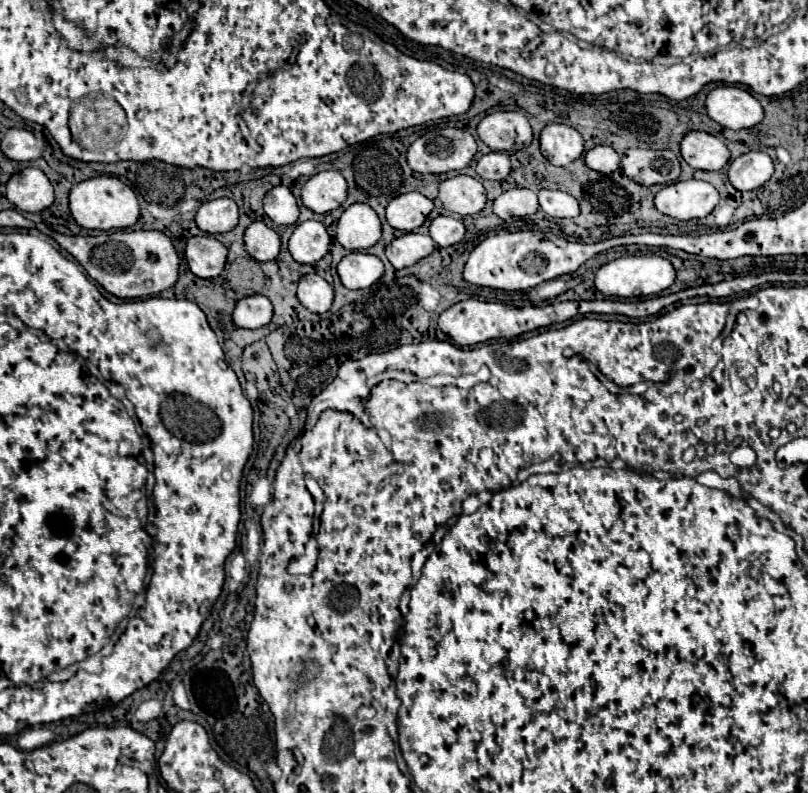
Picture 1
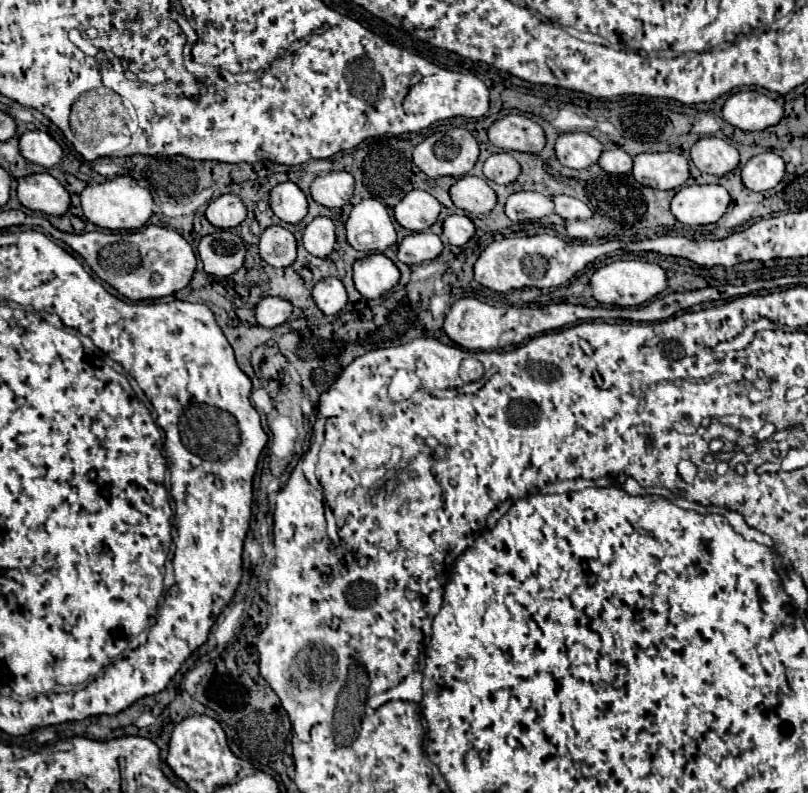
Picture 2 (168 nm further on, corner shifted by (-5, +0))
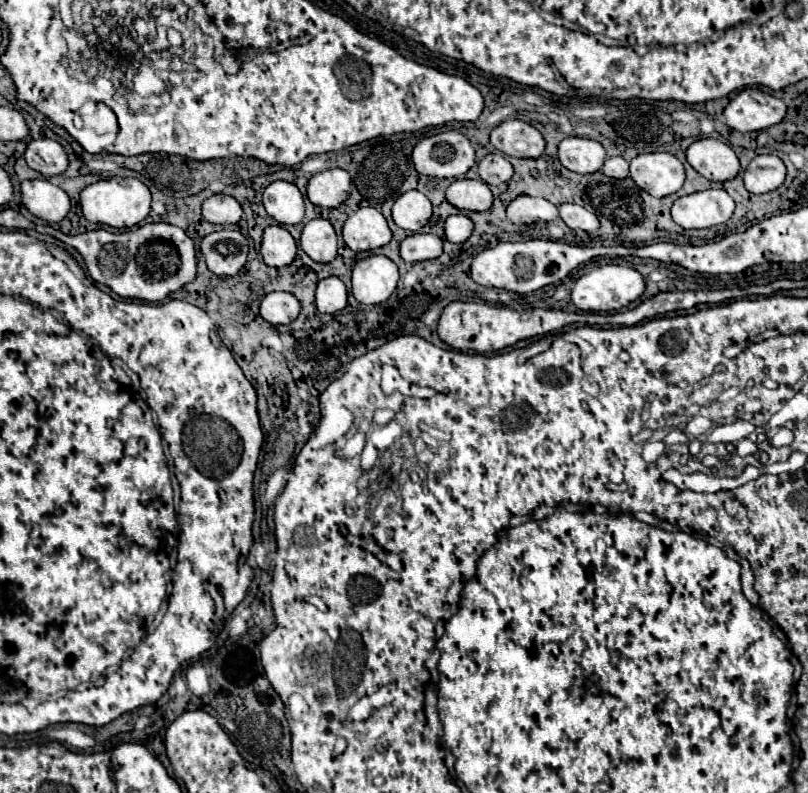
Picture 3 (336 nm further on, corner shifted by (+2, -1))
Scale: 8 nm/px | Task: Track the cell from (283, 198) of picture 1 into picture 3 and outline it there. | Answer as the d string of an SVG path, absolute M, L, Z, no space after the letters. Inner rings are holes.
M275 181L263 191L265 211L281 225L297 225L305 215L303 195L289 181Z

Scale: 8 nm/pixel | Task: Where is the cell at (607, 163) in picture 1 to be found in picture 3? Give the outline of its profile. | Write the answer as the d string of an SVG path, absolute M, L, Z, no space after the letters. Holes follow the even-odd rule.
M609 157L605 159L603 173L613 179L625 179L629 175L629 163L623 157Z

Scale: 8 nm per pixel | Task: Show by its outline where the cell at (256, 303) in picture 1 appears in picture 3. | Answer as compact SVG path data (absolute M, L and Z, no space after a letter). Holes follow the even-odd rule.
M269 293L265 295L261 303L261 317L269 321L271 325L281 325L281 323L291 323L297 319L301 311L301 303L293 293Z

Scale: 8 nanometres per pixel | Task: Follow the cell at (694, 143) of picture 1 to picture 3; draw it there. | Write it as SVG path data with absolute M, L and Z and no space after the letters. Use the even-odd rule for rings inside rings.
M697 139L687 149L689 165L709 181L731 181L737 177L741 165L733 149L717 139Z

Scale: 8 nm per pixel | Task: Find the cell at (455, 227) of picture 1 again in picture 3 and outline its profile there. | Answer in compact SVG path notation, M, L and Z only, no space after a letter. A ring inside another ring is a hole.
M453 215L447 217L445 221L445 235L451 243L463 243L471 237L473 231L473 221L465 215Z

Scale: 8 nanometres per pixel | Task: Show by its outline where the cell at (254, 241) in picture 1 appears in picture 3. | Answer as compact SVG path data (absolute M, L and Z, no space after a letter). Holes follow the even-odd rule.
M273 225L273 227L267 227L263 233L261 255L265 263L271 267L285 267L293 263L297 255L297 243L285 227Z

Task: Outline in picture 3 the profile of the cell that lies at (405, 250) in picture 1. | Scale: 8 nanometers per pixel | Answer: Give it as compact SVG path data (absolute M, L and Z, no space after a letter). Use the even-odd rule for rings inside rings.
M415 233L403 239L401 243L401 257L405 261L427 261L427 259L437 259L443 253L443 239L427 233Z

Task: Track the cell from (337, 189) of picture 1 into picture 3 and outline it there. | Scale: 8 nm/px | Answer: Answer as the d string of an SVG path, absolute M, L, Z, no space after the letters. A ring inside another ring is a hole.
M329 169L309 179L307 197L319 207L339 207L351 193L351 177L345 169Z

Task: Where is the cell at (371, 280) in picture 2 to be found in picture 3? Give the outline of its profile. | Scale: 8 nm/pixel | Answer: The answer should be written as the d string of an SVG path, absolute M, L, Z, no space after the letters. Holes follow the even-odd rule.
M369 255L353 267L353 297L365 305L377 305L391 297L397 287L397 265L385 255Z

